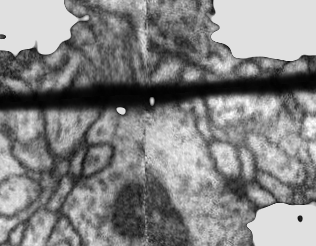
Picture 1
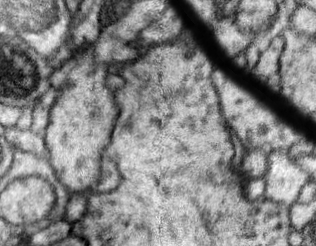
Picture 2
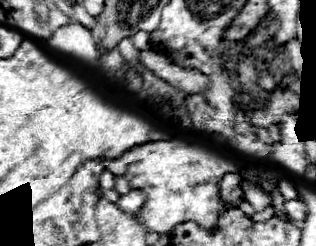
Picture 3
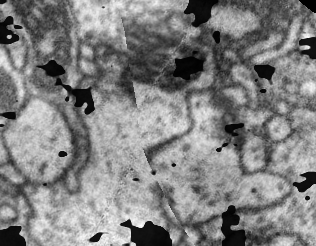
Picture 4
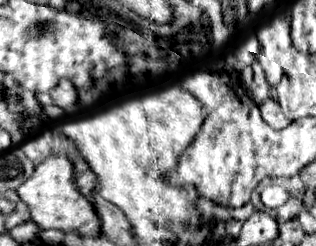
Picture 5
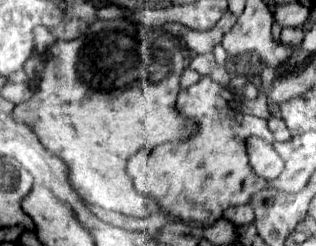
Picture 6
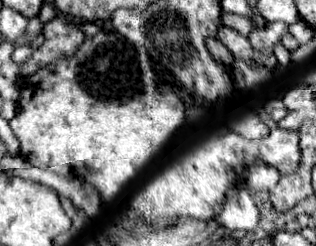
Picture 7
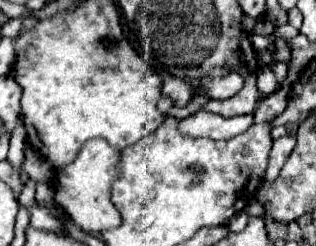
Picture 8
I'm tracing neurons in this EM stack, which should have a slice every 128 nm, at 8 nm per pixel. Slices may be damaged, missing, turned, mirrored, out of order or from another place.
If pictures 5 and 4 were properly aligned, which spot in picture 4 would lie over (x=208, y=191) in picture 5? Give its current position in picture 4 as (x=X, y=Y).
(x=163, y=218)

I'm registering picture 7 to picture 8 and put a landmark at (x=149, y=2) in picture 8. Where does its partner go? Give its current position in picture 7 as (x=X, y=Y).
(x=142, y=14)

